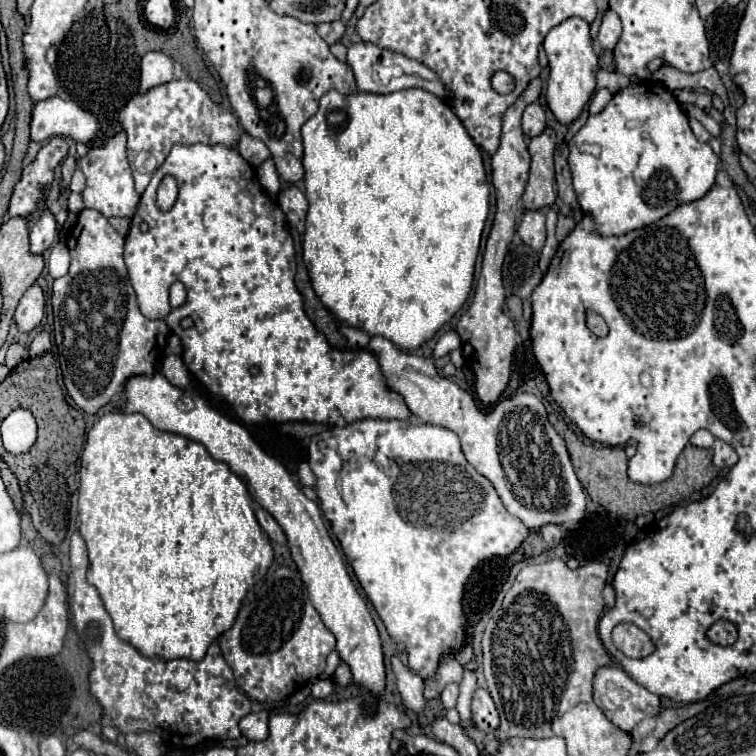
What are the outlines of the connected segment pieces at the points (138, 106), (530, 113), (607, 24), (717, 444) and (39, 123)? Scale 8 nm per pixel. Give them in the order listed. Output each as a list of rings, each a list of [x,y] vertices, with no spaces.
[[[190,78],[168,82],[152,88],[146,94],[134,96],[120,110],[120,126],[128,132],[128,160],[136,180],[136,192],[142,194],[152,174],[162,166],[174,144],[220,144],[238,150],[240,124],[232,112],[214,104],[210,96]]]
[[[530,104],[526,110],[524,110],[524,116],[522,116],[522,130],[528,138],[534,138],[538,136],[542,130],[546,128],[546,120],[544,120],[544,110],[540,108],[540,104]]]
[[[608,10],[604,14],[604,20],[602,20],[602,26],[600,26],[600,32],[598,32],[598,42],[602,48],[606,50],[614,50],[614,46],[618,44],[620,40],[620,34],[622,34],[622,24],[620,24],[620,18],[616,16],[614,10]]]
[[[714,440],[712,450],[714,450],[714,460],[712,462],[718,468],[732,468],[738,462],[736,450],[732,446],[728,446],[726,442],[722,442],[722,440]]]
[[[52,96],[34,104],[30,140],[42,142],[52,136],[70,136],[76,142],[90,142],[98,134],[98,120],[72,100]]]

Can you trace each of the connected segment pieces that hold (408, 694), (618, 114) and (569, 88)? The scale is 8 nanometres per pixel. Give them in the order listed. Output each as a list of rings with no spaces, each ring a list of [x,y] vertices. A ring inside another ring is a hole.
[[[398,656],[392,658],[392,670],[396,674],[396,682],[398,682],[398,692],[400,692],[400,698],[402,698],[402,704],[412,710],[412,712],[422,712],[424,710],[424,680],[420,676],[416,676],[414,672],[410,672]]]
[[[644,80],[614,94],[600,114],[588,118],[584,128],[570,140],[568,146],[568,166],[572,172],[572,184],[578,196],[578,204],[582,212],[594,220],[602,236],[624,236],[632,230],[640,230],[664,218],[674,208],[702,198],[716,184],[718,156],[708,144],[696,140],[690,130],[688,116],[682,112],[674,94],[652,80]],[[584,142],[600,144],[600,158],[592,154],[582,154],[578,148]]]
[[[568,18],[552,28],[544,40],[544,50],[550,60],[550,80],[546,86],[546,102],[560,124],[572,124],[584,110],[596,88],[598,56],[592,50],[590,26],[580,18]]]

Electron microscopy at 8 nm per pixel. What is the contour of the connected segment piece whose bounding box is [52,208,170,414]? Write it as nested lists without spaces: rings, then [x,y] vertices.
[[[84,208],[78,214],[78,222],[68,234],[68,250],[70,250],[70,270],[66,276],[54,280],[52,292],[52,308],[54,308],[54,332],[58,346],[58,360],[64,374],[64,384],[72,400],[88,414],[96,414],[102,406],[106,406],[120,388],[124,388],[124,380],[134,374],[152,376],[158,350],[164,348],[166,336],[170,336],[170,328],[164,320],[150,320],[142,316],[136,292],[132,288],[128,268],[124,264],[124,236],[120,236],[96,210]]]

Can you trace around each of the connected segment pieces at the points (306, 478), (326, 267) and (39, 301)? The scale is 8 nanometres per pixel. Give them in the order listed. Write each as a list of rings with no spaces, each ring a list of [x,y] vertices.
[[[302,462],[302,464],[300,464],[298,476],[300,476],[300,484],[302,484],[302,486],[314,488],[314,484],[316,484],[316,476],[312,474],[312,470],[310,470],[310,466],[308,466],[306,462]]]
[[[408,88],[392,94],[368,94],[358,92],[352,96],[342,96],[336,90],[328,92],[320,100],[318,112],[302,126],[302,144],[304,144],[304,184],[310,210],[306,216],[306,234],[304,234],[304,264],[308,266],[310,282],[320,298],[320,302],[346,326],[358,328],[370,336],[384,336],[392,340],[400,350],[416,350],[426,344],[468,300],[474,280],[474,264],[480,251],[482,228],[488,216],[490,190],[486,184],[486,172],[480,156],[480,148],[468,136],[460,118],[452,108],[438,96],[420,90]]]
[[[38,284],[30,286],[24,292],[24,296],[22,296],[22,300],[20,300],[20,304],[18,304],[16,312],[14,312],[14,320],[16,320],[16,326],[18,326],[20,332],[30,332],[42,322],[44,304],[46,304],[44,292],[42,292],[42,288]]]

